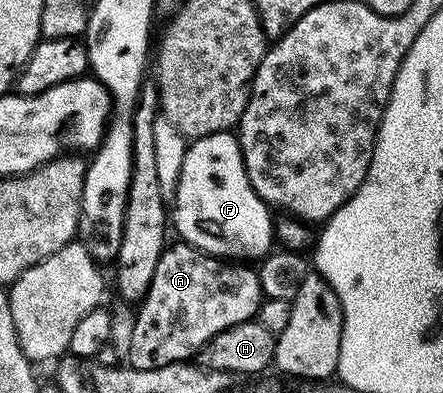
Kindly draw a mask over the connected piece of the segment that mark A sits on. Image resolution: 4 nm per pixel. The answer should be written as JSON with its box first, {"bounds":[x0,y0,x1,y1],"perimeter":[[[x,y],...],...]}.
{"bounds":[127,240,265,368],"perimeter":[[[182,240],[176,243],[176,246],[175,243],[168,245],[161,260],[157,260],[153,284],[149,284],[149,292],[138,303],[127,356],[127,362],[133,368],[162,368],[164,364],[194,359],[199,349],[209,344],[217,332],[225,332],[225,328],[233,328],[233,324],[252,321],[258,315],[259,306],[265,301],[259,272],[254,265],[214,257]]]}

